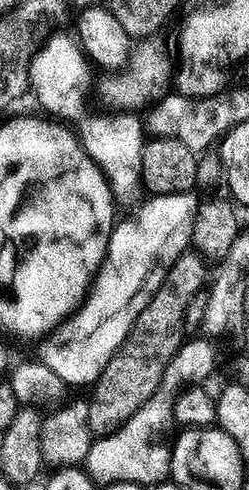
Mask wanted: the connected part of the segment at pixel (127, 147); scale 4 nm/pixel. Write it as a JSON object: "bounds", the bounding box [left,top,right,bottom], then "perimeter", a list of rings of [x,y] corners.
{"bounds":[77,112,144,208],"perimeter":[[[102,112],[106,114],[90,114],[77,129],[77,137],[82,143],[84,152],[92,156],[92,160],[106,177],[108,188],[112,192],[115,203],[119,207],[134,208],[143,201],[142,185],[142,153],[144,152],[144,122],[134,112]]]}

